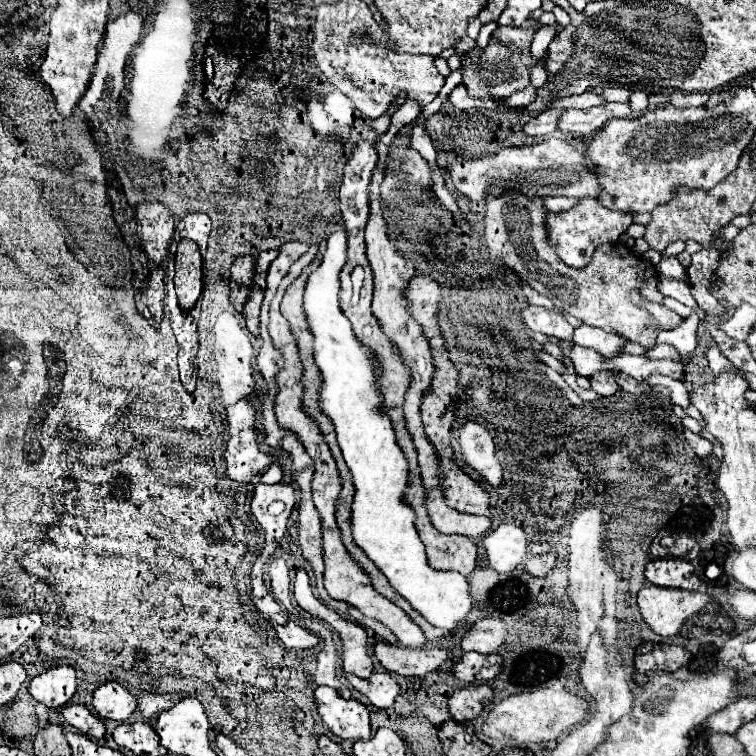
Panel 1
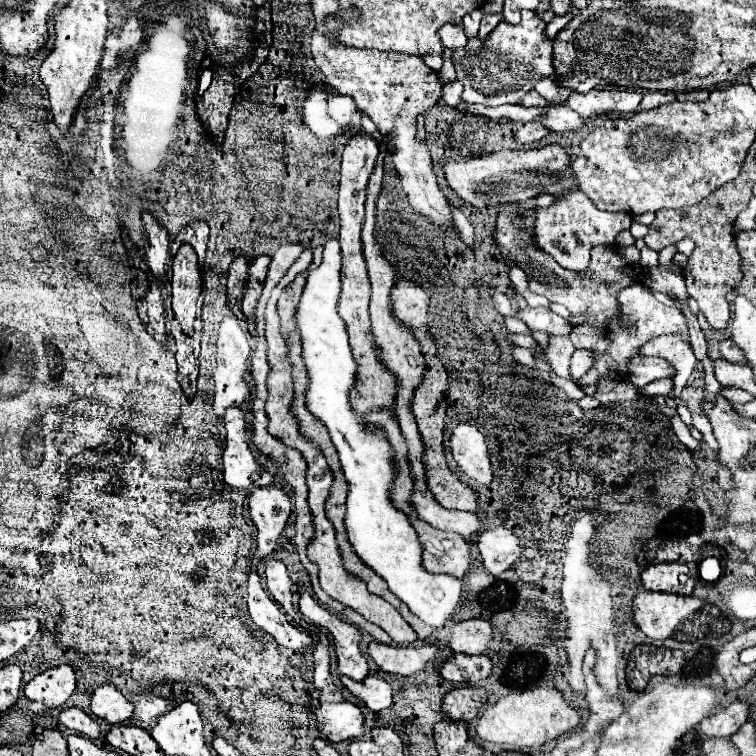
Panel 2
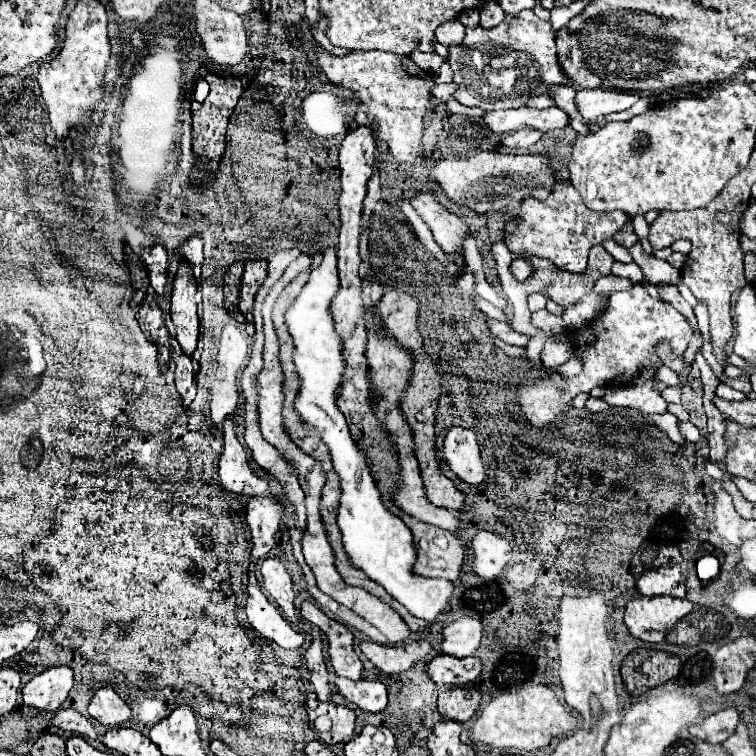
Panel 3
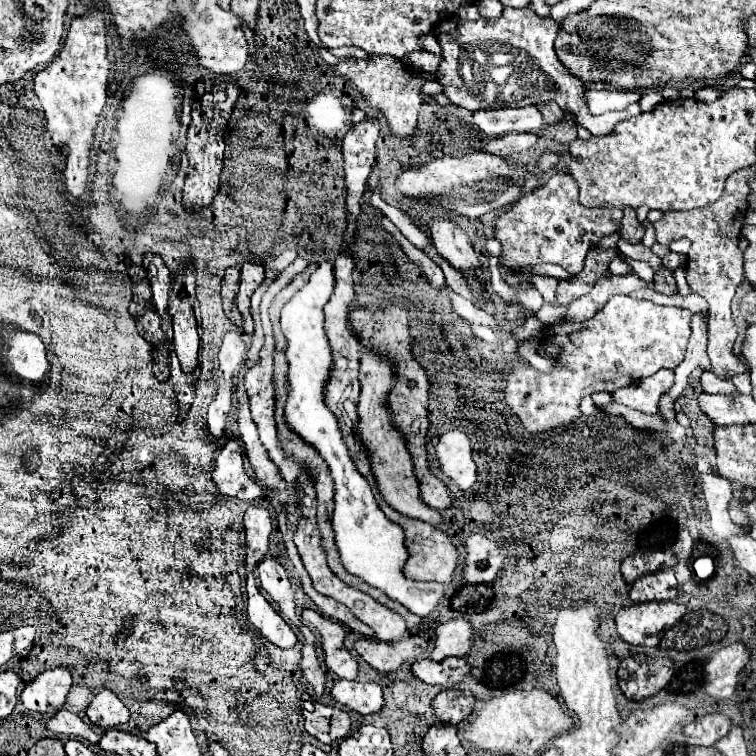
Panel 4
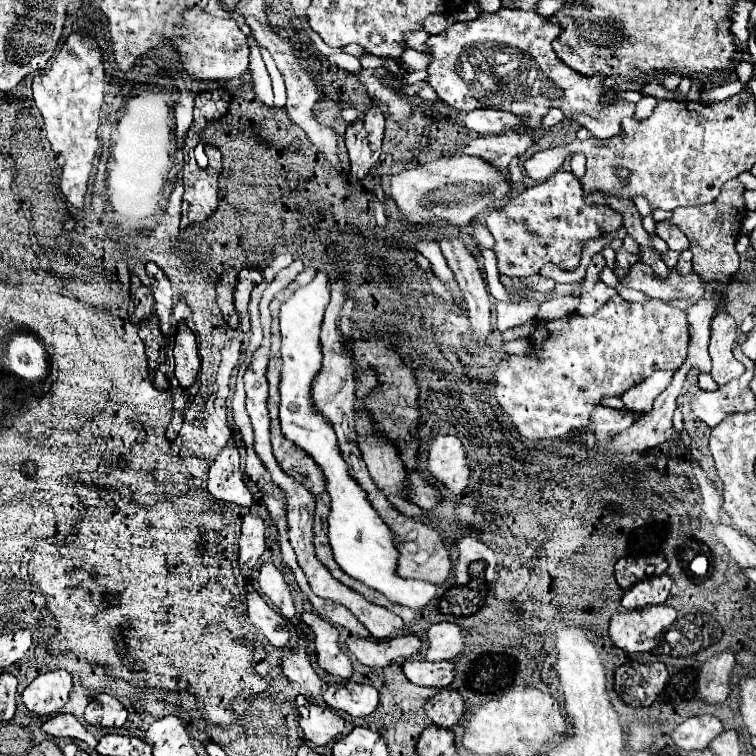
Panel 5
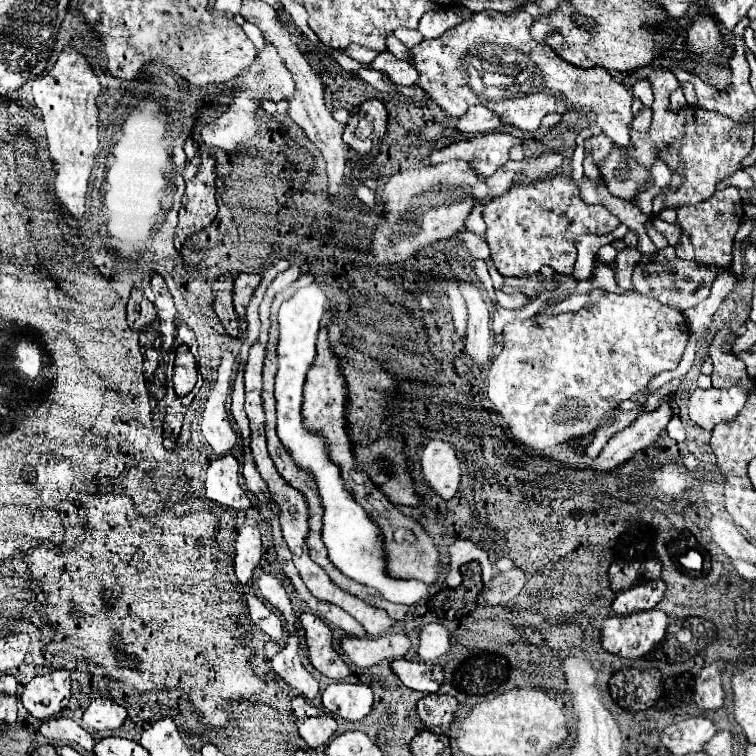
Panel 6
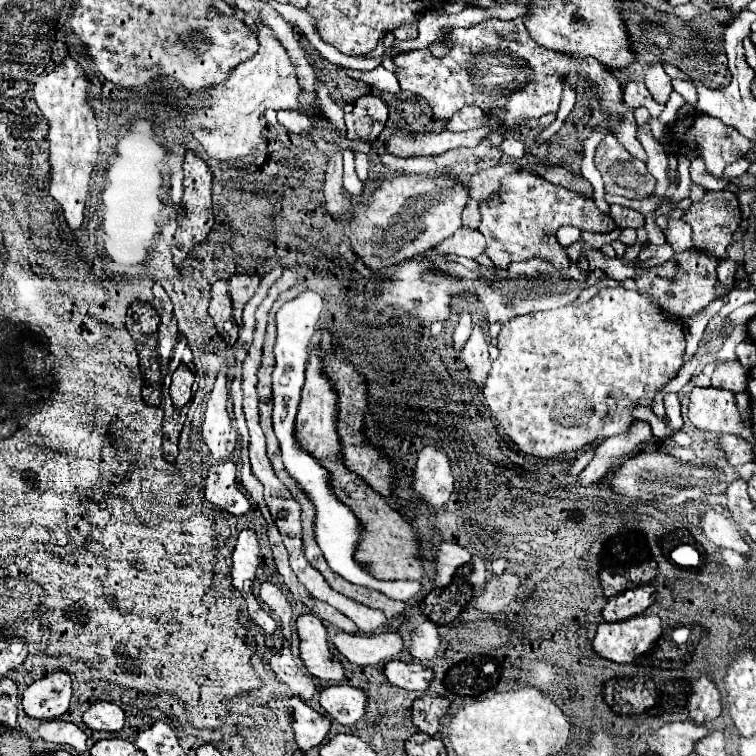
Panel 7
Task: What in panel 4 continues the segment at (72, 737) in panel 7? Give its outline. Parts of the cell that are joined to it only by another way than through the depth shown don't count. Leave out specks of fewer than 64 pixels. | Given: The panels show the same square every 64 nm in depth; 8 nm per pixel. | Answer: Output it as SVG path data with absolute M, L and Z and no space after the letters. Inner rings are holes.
M60 710L56 712L48 722L46 722L46 728L52 732L52 734L62 734L62 736L74 736L74 738L80 738L80 740L86 740L90 744L98 744L100 736L96 736L90 728L90 724L86 724L80 716L76 716L74 712L70 710Z

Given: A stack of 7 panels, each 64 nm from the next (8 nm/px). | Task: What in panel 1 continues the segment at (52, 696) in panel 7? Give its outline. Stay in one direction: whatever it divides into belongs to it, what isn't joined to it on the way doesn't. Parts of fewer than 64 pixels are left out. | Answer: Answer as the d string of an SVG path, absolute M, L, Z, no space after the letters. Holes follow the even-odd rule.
M56 666L32 678L28 692L48 708L62 708L76 692L76 672L72 666Z

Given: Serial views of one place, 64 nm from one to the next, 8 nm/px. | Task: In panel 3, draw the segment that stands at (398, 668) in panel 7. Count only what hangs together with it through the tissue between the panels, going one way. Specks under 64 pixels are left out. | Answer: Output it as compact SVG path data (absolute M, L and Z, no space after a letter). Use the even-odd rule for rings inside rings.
M436 656L424 666L424 672L436 684L464 686L476 680L476 674L480 674L482 668L481 660L476 657Z

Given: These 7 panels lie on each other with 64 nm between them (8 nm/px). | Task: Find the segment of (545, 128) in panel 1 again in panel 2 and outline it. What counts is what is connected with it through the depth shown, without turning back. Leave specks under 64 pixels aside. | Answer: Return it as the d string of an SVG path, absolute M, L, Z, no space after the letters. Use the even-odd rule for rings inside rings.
M532 120L532 122L526 122L524 126L520 126L516 130L514 138L520 144L534 144L534 142L542 140L546 134L550 134L550 130L544 130L542 124L536 124L536 120Z

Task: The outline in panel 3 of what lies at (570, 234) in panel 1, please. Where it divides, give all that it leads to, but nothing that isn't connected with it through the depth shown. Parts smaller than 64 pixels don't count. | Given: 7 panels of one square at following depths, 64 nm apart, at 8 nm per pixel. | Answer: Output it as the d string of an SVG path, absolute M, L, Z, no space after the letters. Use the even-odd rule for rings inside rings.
M560 180L554 184L546 200L524 198L518 212L514 214L516 228L504 232L502 242L516 258L546 258L558 268L568 272L584 272L588 262L588 250L604 240L612 238L624 224L628 216L624 212L592 212L584 208L580 194L572 188L570 180Z

